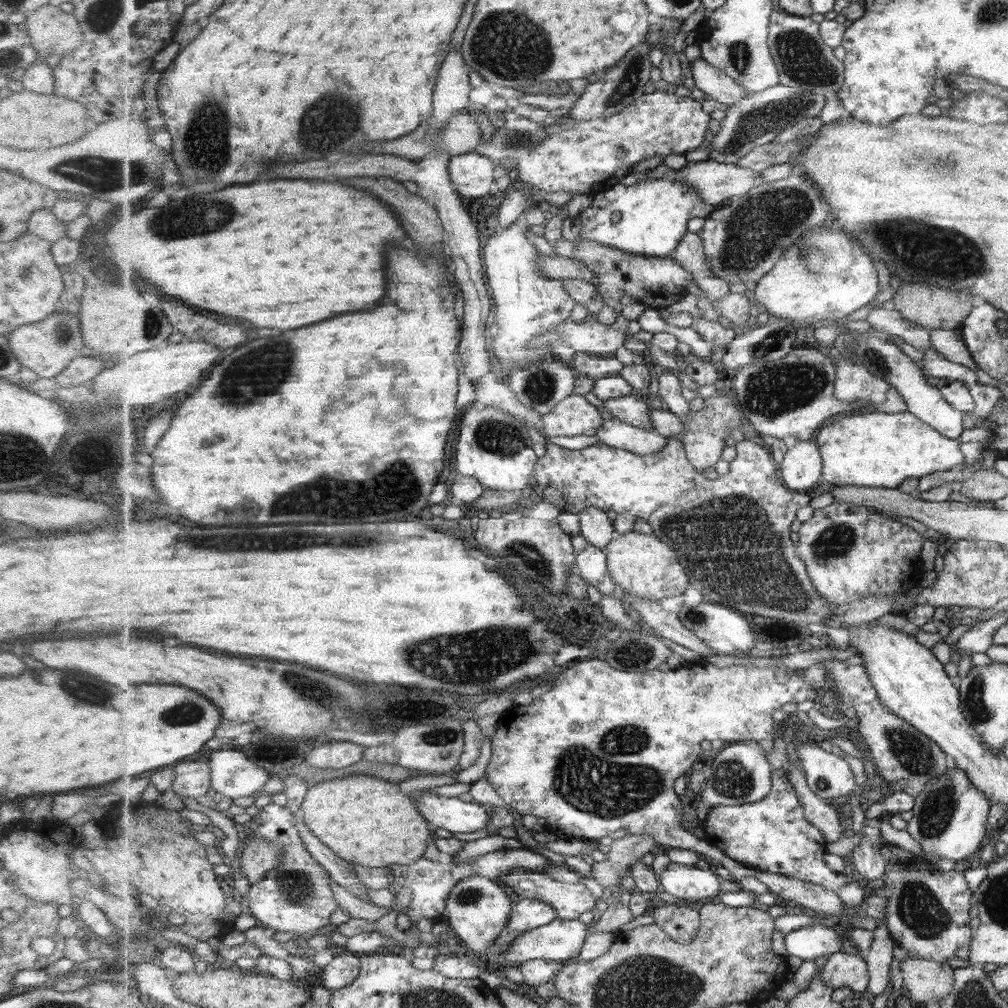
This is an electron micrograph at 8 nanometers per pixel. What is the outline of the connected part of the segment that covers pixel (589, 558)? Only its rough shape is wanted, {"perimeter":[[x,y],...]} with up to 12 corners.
{"perimeter":[[588,544],[576,570],[602,595],[616,596],[608,554]]}

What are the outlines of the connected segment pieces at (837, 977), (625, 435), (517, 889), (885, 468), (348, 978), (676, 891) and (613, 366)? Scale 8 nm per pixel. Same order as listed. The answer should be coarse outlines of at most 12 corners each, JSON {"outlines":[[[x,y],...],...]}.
{"outlines":[[[862,954],[830,955],[817,974],[835,990],[854,996],[868,991],[870,974]],[[617,418],[598,429],[600,444],[651,456],[668,438]],[[511,869],[497,881],[518,900],[547,902],[564,920],[595,913],[581,883]],[[911,412],[815,437],[831,485],[897,489],[966,464]],[[334,955],[321,971],[332,990],[357,980],[359,955]],[[670,861],[660,874],[664,891],[680,903],[721,894],[711,868]],[[576,351],[572,365],[594,381],[620,374],[616,356],[603,358]]]}

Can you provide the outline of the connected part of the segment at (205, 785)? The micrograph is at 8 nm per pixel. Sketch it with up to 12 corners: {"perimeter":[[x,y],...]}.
{"perimeter":[[180,761],[172,790],[196,799],[212,789],[208,761]]}

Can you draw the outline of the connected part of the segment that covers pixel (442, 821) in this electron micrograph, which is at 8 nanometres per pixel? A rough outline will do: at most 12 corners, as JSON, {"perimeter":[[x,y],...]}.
{"perimeter":[[415,792],[431,830],[477,832],[489,808],[458,797]]}

